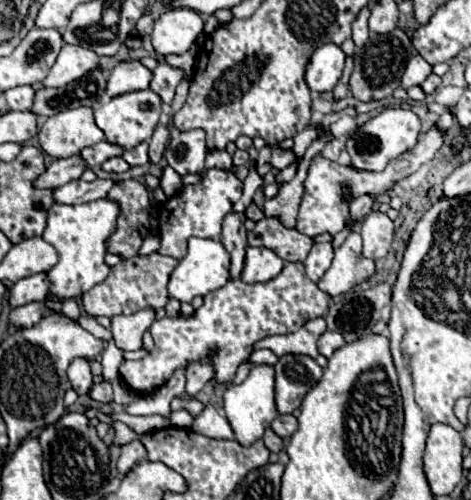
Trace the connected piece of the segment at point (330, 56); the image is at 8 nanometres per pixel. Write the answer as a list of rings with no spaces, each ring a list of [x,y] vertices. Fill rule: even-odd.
[[[335,43],[321,45],[313,53],[307,73],[305,73],[309,89],[319,91],[319,93],[331,91],[341,77],[343,63],[345,63],[345,53],[341,51],[339,45],[335,45]]]

